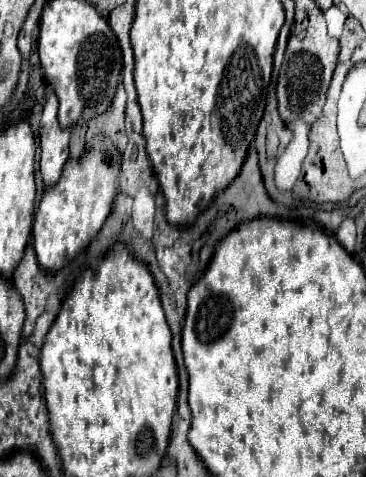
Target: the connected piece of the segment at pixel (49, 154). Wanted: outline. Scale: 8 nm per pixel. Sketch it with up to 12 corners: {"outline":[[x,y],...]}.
{"outline":[[48,95],[40,117],[40,173],[60,179],[70,129],[56,119],[58,99]]}

